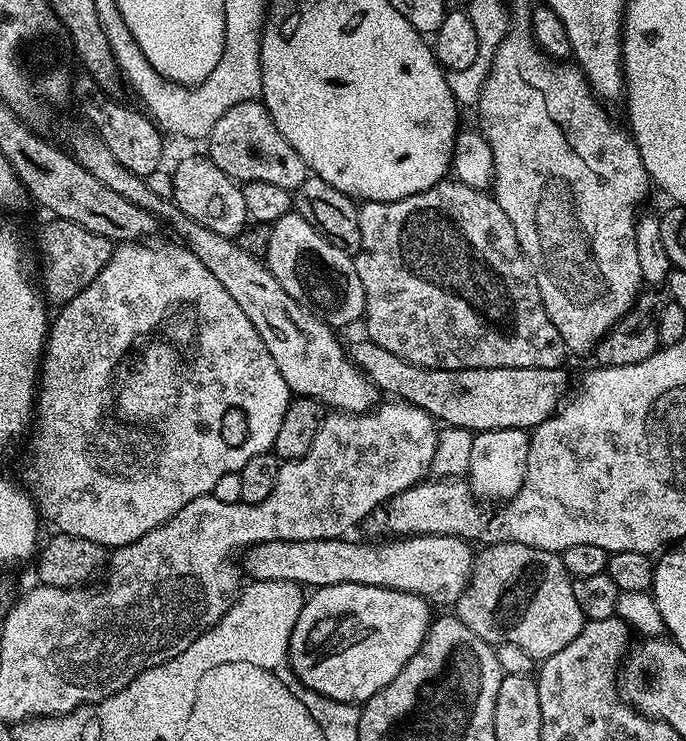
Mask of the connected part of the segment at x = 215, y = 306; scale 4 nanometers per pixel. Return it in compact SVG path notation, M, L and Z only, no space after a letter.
M120 242L113 247L110 262L106 262L98 278L94 278L78 298L63 305L51 321L38 373L32 457L24 468L23 487L35 500L41 517L47 523L49 520L56 532L86 538L105 550L126 546L162 526L162 522L178 514L186 502L211 494L214 482L218 482L222 474L240 473L250 458L269 451L278 438L278 426L282 426L282 414L286 414L290 399L286 378L278 374L270 350L266 350L262 338L258 338L258 330L254 330L250 318L242 314L238 302L226 294L226 286L198 262L188 247L179 243L152 243L156 242Z

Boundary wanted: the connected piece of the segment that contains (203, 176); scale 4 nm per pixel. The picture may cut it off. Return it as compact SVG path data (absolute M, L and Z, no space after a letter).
M207 154L200 156L184 156L177 162L176 168L171 169L174 190L172 201L194 222L206 226L206 230L214 230L214 234L222 234L229 238L239 237L244 224L249 223L246 214L246 201L242 198L242 187L232 180L218 166L214 166Z

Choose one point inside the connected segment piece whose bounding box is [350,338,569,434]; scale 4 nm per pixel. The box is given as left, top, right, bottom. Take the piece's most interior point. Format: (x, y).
(477, 399)

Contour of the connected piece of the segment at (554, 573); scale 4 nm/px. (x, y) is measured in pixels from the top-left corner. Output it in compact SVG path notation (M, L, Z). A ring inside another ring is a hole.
M507 542L489 544L475 553L472 578L466 590L456 599L454 614L487 644L495 646L514 642L514 646L522 646L522 650L526 650L533 661L543 662L550 658L550 654L558 654L558 650L562 650L569 642L574 642L586 623L578 606L578 598L574 598L572 582L564 565L563 555L559 552L534 550L534 546Z

